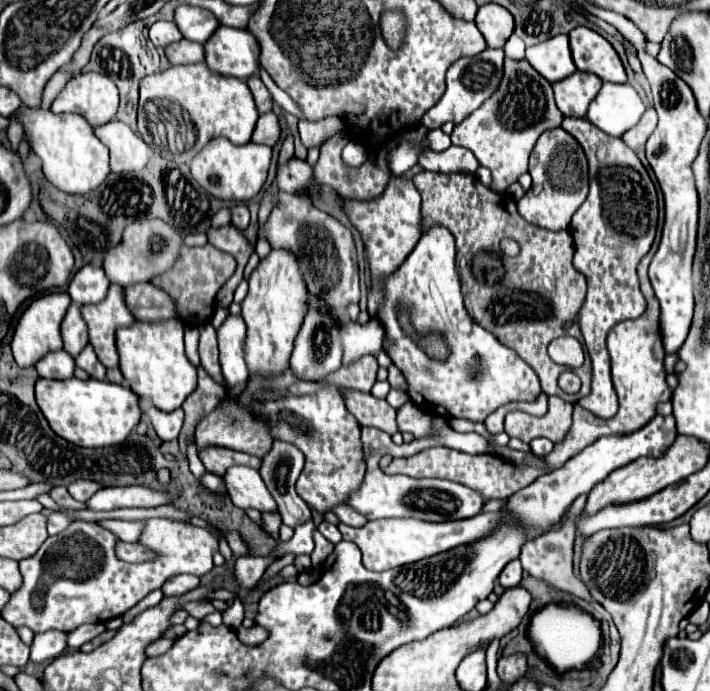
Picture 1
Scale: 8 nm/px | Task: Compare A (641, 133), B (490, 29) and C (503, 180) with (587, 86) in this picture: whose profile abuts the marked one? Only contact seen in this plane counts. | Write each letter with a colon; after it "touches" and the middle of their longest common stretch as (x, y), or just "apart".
A: apart
B: apart
C: touches (555, 102)

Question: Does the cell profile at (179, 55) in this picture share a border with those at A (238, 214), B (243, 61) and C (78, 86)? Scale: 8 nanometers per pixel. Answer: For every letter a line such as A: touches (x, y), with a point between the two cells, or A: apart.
A: apart
B: touches (204, 52)
C: apart

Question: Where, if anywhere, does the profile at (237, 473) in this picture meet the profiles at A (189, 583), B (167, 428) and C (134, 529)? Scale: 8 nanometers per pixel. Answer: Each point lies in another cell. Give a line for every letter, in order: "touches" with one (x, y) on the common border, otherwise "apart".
A: apart
B: apart
C: apart

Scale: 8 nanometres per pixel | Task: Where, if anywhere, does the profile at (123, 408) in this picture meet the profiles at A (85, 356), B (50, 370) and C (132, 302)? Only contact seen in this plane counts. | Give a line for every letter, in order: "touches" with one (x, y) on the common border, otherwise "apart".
A: touches (98, 379)
B: touches (55, 379)
C: apart

